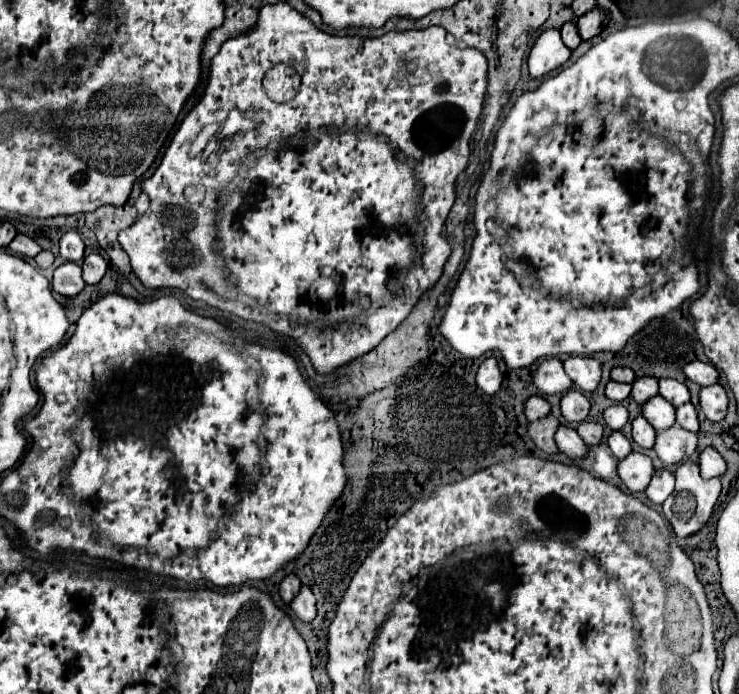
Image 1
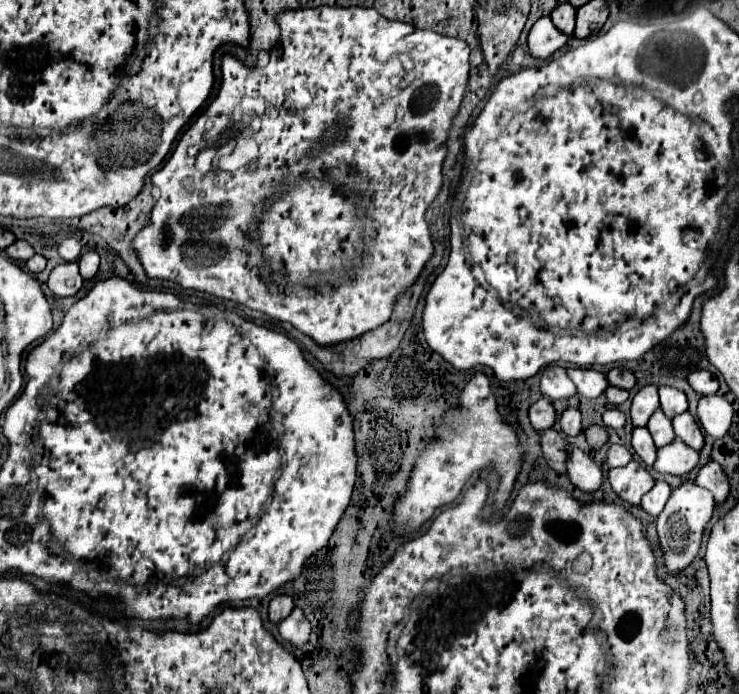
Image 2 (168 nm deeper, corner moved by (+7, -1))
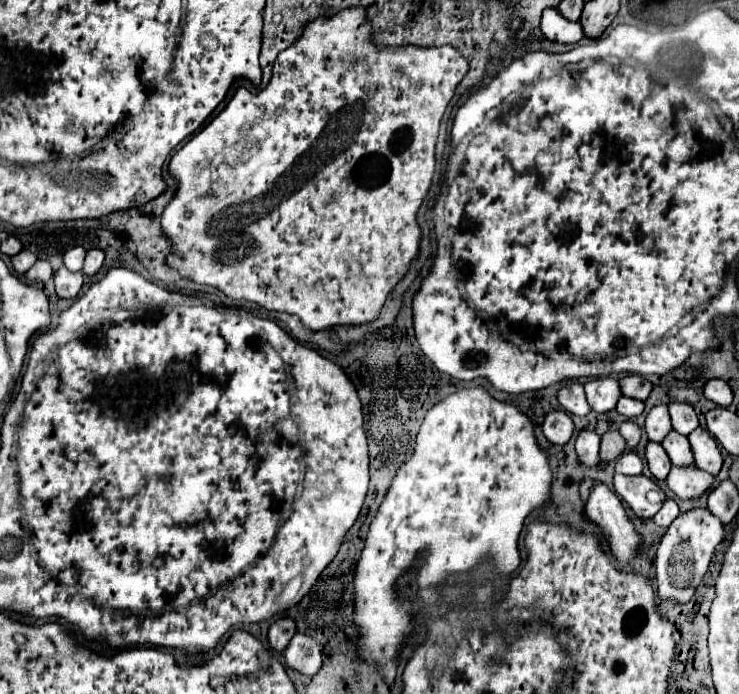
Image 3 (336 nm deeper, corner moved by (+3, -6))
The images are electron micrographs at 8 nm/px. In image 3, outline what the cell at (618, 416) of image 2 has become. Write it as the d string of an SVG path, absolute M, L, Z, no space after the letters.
M624 422L622 426L620 426L620 434L624 436L624 440L626 440L626 444L628 444L628 448L630 450L636 450L636 446L638 446L638 442L640 442L640 428L638 428L638 424L634 424L634 422Z

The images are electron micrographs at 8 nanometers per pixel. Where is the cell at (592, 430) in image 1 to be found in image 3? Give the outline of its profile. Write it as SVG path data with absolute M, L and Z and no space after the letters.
M606 432L602 436L602 444L600 444L600 456L610 462L610 460L616 460L626 448L626 442L624 438L618 434L618 432Z

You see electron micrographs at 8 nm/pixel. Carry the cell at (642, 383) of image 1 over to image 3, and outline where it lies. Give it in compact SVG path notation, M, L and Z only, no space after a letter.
M658 404L650 410L650 414L646 416L646 434L650 438L650 442L662 442L662 438L666 438L666 434L672 430L672 422L670 422L670 414L668 414L668 406L666 404Z

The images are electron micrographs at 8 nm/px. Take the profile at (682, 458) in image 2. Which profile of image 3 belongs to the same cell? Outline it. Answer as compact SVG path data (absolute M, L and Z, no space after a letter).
M672 466L666 484L680 500L694 500L712 488L714 478L696 466L690 468Z

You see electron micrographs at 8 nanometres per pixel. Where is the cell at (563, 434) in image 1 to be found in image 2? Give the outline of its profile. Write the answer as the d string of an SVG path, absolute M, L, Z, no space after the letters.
M570 445L566 467L568 467L566 469L568 477L582 491L592 493L592 491L596 491L602 485L602 471L600 471L600 467L582 449L578 449L574 445Z

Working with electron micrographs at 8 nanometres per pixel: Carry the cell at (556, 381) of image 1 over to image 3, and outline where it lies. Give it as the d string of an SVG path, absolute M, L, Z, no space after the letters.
M568 382L560 392L558 392L558 402L568 414L574 416L586 416L590 412L590 406L586 402L584 386L580 382Z

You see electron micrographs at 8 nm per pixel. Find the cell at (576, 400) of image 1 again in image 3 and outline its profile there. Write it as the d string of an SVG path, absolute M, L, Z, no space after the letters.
M582 430L576 438L576 454L578 460L588 466L588 468L600 468L602 466L602 458L600 458L600 436L590 432L590 430Z

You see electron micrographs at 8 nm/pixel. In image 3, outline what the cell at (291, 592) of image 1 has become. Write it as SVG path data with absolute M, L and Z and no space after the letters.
M282 618L282 620L276 620L272 626L270 626L270 632L268 632L268 642L270 642L270 648L276 650L276 652L284 652L286 646L290 644L290 638L296 634L296 626L290 618Z

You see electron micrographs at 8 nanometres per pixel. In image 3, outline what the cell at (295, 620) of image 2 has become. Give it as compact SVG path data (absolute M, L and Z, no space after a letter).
M300 632L292 638L290 646L284 652L284 658L292 670L296 670L304 676L318 674L318 670L322 666L322 654L320 654L316 640L312 636L306 636Z

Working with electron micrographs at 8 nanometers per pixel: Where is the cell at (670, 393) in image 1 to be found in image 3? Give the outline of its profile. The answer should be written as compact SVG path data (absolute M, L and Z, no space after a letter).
M684 402L670 404L670 416L672 416L672 426L678 434L688 436L692 430L698 428L698 416L690 404Z

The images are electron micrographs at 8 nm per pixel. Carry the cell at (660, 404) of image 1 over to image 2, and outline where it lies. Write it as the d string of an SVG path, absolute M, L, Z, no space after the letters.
M658 409L652 413L650 421L648 421L648 431L656 443L656 447L662 447L662 445L668 445L672 439L674 439L674 431L672 431L672 421Z

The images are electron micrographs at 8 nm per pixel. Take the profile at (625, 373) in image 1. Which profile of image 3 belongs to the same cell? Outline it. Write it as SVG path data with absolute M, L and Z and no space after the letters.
M626 376L620 380L620 388L624 396L636 398L636 400L646 400L652 392L652 384L642 378L642 376Z

